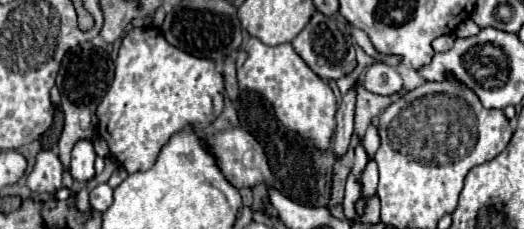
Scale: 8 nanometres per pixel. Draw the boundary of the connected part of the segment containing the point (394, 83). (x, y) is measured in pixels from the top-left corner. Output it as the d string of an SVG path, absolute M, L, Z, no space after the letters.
M376 62L364 74L364 88L374 94L396 94L402 90L402 76L396 68Z

